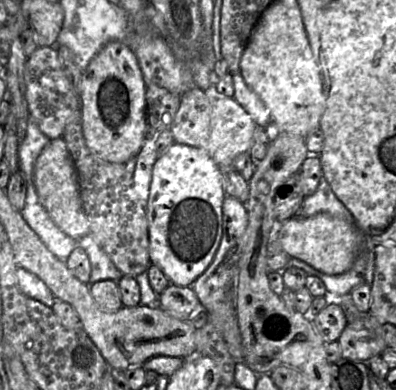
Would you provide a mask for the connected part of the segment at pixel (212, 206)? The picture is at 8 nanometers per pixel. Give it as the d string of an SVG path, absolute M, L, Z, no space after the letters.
M174 143L154 167L149 195L144 204L148 224L148 254L170 283L191 286L213 260L219 245L219 223L221 220L222 184L217 164L208 151L180 146Z

